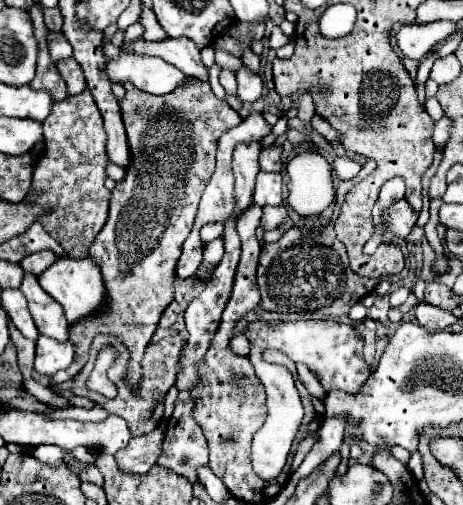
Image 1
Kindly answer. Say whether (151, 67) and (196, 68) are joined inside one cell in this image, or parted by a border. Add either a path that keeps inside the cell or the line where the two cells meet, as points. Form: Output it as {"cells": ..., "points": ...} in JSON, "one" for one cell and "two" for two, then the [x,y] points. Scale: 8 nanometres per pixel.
{"cells":"two","points":[[122,48],[129,53],[162,58],[162,60],[173,64],[178,70],[189,75],[189,77]]}

